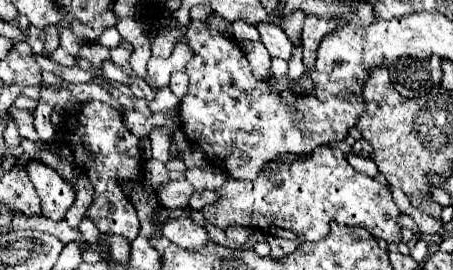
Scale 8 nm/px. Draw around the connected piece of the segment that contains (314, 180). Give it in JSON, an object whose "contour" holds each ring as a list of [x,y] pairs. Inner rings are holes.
{"contour":[[[319,146],[289,164],[269,162],[257,180],[227,180],[217,194],[219,200],[203,210],[203,218],[221,230],[233,224],[251,226],[265,234],[303,244],[327,236],[329,222],[335,220],[345,226],[363,226],[371,234],[383,230],[383,240],[401,242],[401,228],[397,224],[401,210],[395,206],[389,186],[353,170],[345,154],[331,146]],[[287,232],[295,236],[287,236]]]}

